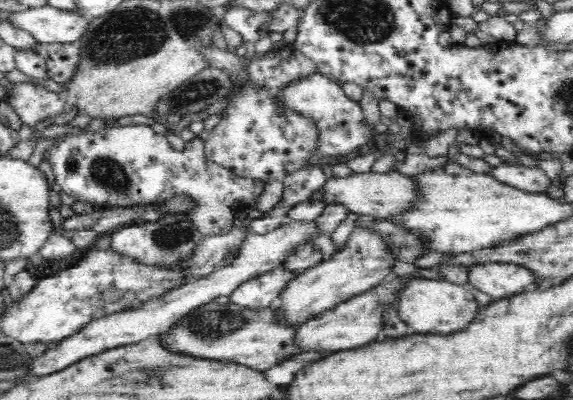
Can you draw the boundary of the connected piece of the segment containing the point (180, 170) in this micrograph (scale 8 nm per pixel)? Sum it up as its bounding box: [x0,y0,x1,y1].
[48,125,269,236]

